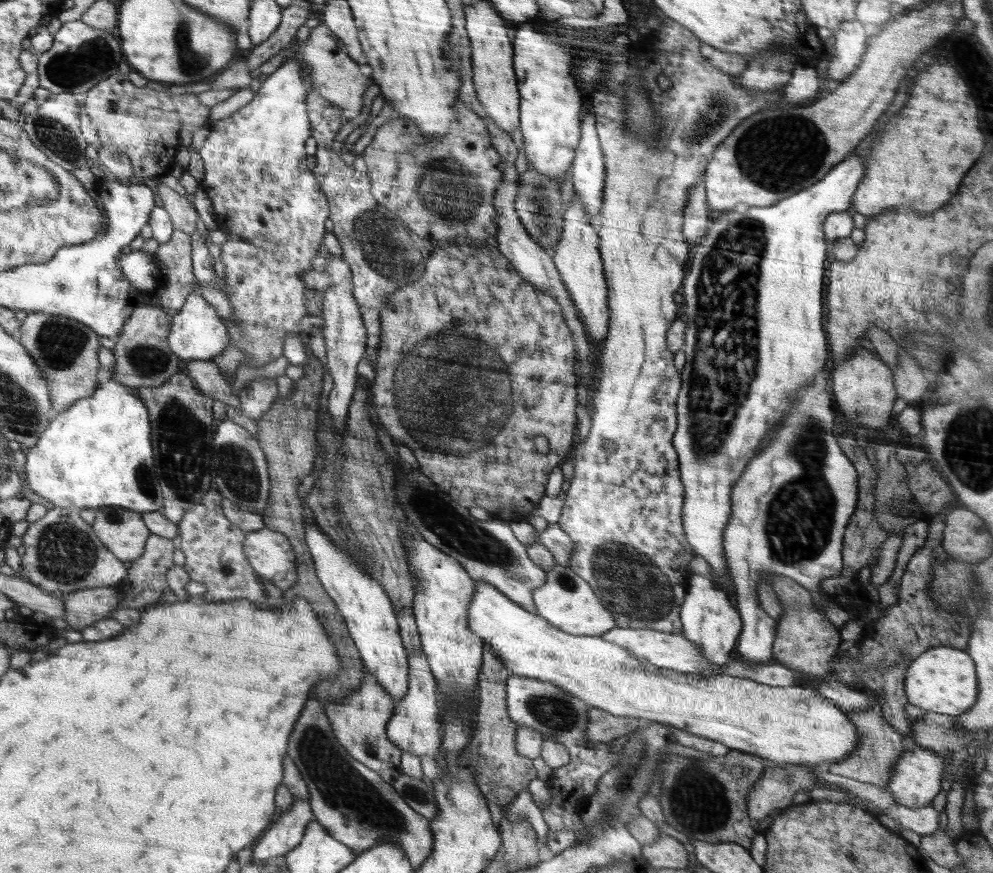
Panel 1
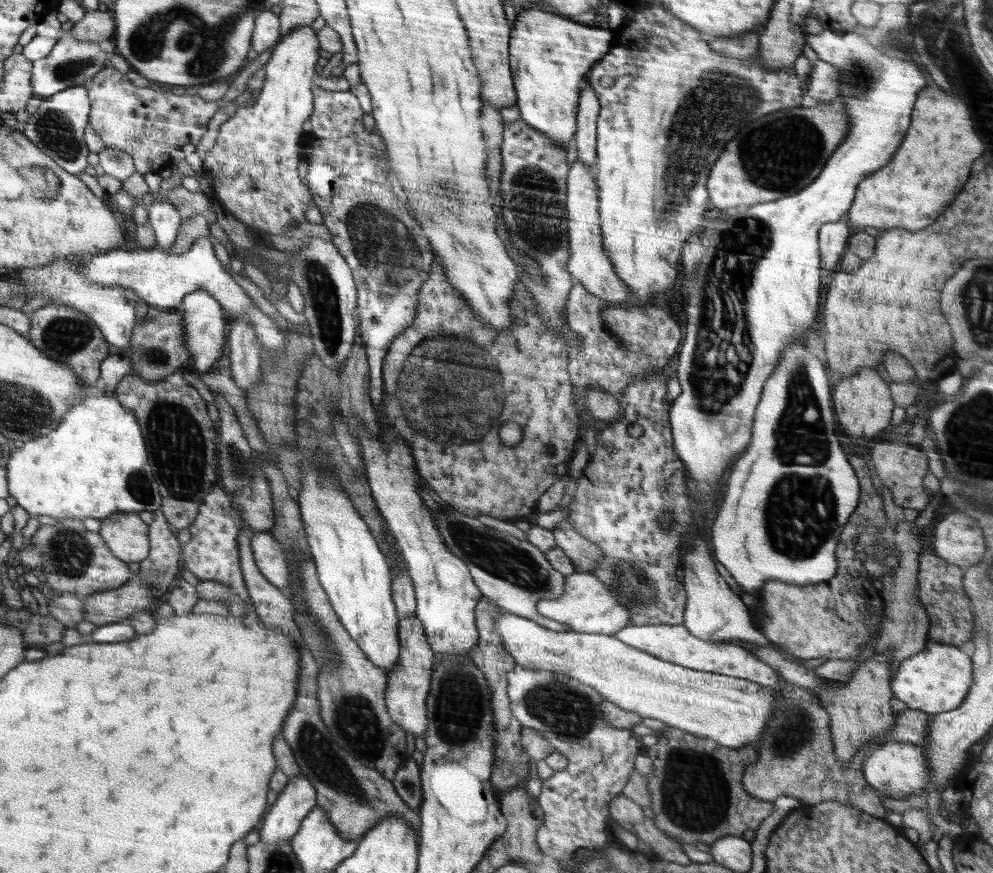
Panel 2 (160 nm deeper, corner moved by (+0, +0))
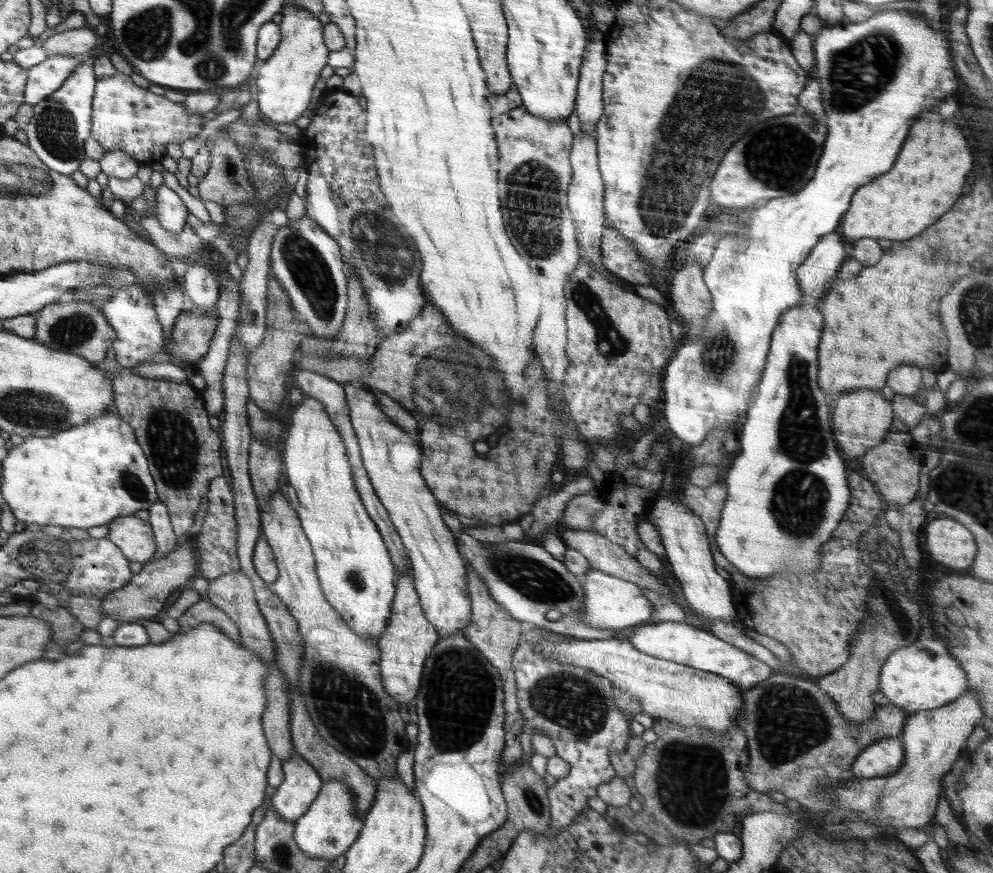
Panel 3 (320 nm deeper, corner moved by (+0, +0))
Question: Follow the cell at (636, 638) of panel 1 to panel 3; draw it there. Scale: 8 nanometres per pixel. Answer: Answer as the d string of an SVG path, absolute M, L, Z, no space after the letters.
M645 622L632 628L624 637L634 646L635 650L644 654L722 676L744 690L752 688L759 682L766 680L770 674L774 674L774 670L764 662L756 660L747 652L739 650L728 642L723 642L707 630L689 622Z

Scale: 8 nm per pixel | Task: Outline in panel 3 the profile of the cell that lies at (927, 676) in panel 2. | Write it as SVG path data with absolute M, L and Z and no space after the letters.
M927 626L916 642L894 651L882 666L877 690L908 714L948 706L967 691L966 672L948 654L946 642Z

